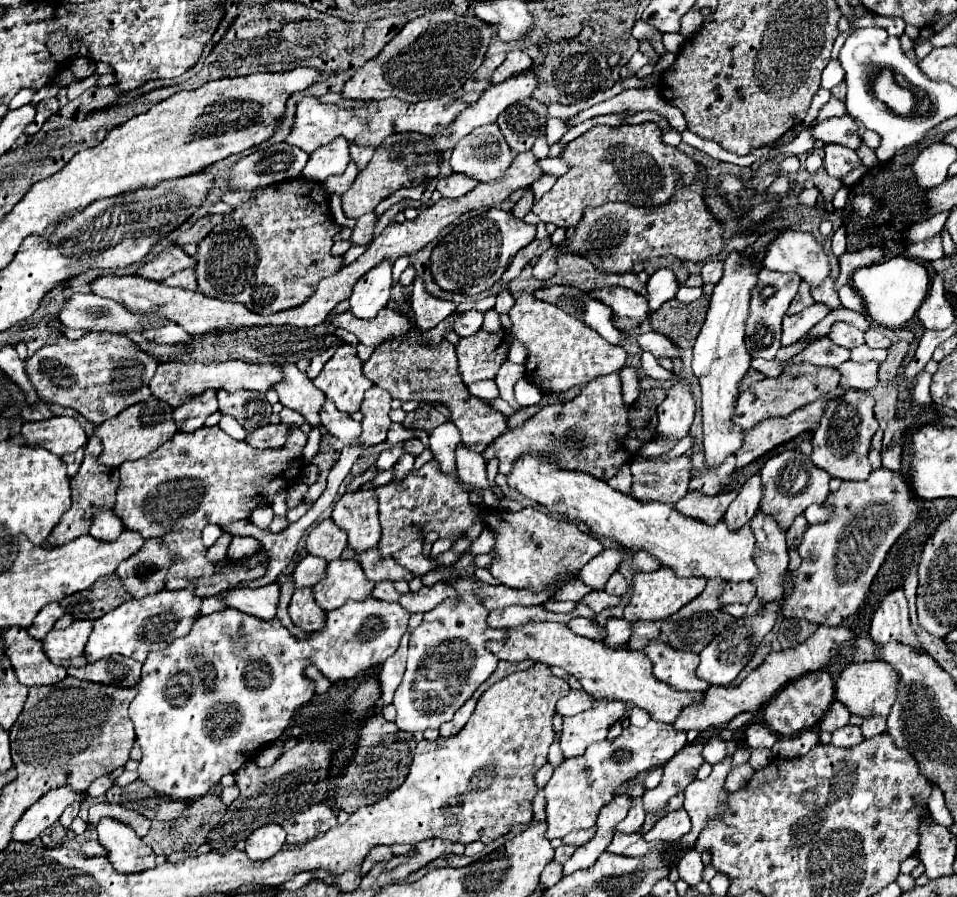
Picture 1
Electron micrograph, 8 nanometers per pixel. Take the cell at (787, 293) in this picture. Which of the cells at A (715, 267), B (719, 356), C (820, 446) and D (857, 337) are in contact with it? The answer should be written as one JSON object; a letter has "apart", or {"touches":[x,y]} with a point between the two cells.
{"A":"apart","B":{"touches":[748,314]},"C":"apart","D":"apart"}

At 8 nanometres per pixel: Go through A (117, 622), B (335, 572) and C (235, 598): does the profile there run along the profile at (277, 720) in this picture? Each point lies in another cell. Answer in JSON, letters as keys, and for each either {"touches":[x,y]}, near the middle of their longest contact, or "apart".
{"A":{"touches":[171,641]},"B":{"touches":[347,601]},"C":{"touches":[251,615]}}

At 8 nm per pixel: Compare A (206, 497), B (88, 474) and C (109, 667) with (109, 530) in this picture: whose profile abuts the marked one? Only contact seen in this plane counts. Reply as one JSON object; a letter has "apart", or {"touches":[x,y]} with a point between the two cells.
{"A":{"touches":[120,519]},"B":{"touches":[96,513]},"C":"apart"}

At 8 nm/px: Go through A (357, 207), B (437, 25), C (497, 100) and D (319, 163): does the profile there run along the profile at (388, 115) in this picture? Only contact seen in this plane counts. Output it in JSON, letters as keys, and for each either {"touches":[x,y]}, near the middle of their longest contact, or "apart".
{"A":{"touches":[404,132]},"B":{"touches":[413,102]},"C":{"touches":[452,122]},"D":{"touches":[330,142]}}

